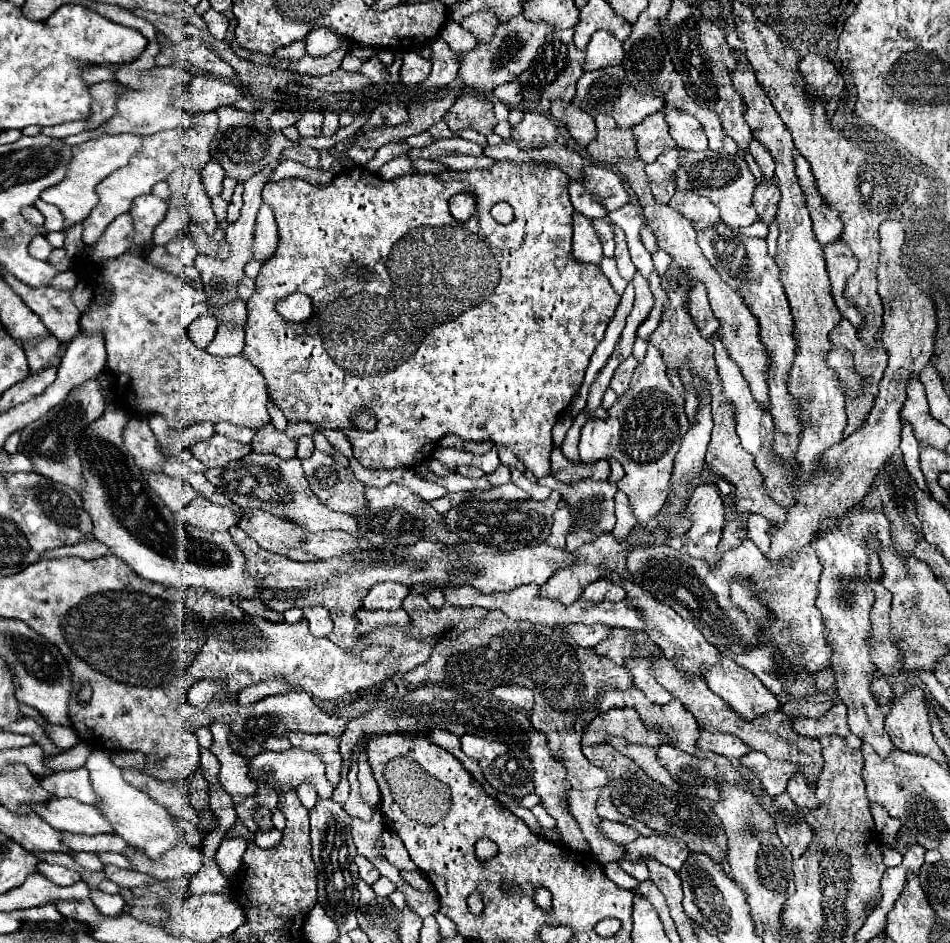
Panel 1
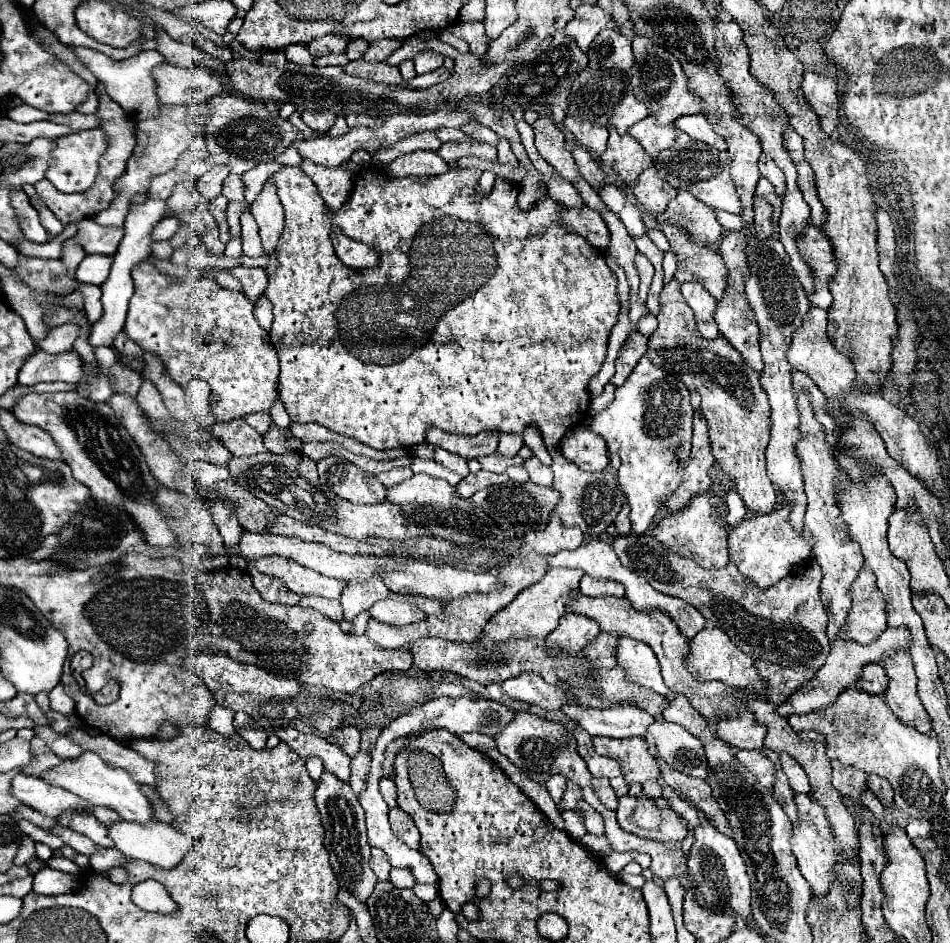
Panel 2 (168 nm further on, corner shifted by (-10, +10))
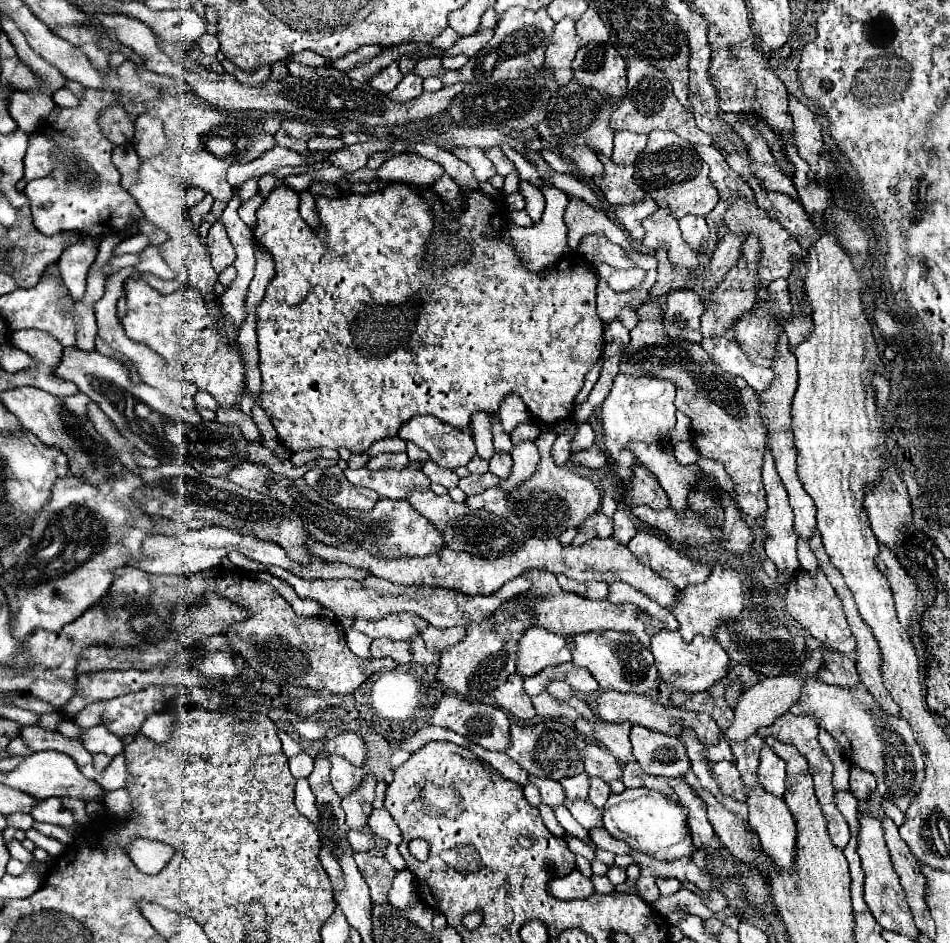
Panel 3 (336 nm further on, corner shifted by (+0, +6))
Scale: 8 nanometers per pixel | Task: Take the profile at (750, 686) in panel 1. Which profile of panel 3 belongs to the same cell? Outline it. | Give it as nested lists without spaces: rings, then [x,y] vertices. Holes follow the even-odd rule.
[[[657,632],[651,638],[651,652],[655,656],[655,666],[659,676],[669,682],[673,688],[683,692],[703,692],[721,682],[729,672],[729,656],[721,644],[711,636],[695,636],[691,642],[685,642],[679,632]]]

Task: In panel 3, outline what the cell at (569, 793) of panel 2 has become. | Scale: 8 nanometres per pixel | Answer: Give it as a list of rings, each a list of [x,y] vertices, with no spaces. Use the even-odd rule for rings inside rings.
[[[583,772],[579,776],[573,778],[563,778],[559,782],[565,790],[565,798],[575,802],[575,800],[587,800],[587,792],[589,792],[589,776]]]

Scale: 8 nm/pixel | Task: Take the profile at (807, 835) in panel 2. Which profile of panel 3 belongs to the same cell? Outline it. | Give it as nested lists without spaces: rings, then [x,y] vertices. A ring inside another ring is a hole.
[[[749,790],[747,792],[747,804],[749,804],[749,824],[757,832],[763,850],[773,858],[773,862],[787,872],[795,872],[795,850],[797,850],[797,826],[791,810],[787,808],[783,798],[777,798],[765,790]]]

